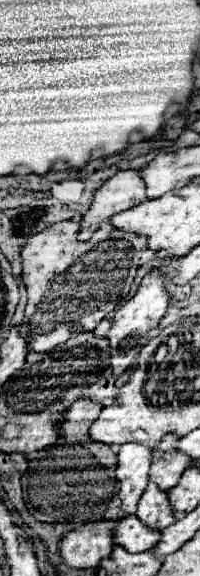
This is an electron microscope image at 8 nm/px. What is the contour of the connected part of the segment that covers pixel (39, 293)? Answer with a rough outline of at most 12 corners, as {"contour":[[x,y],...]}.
{"contour":[[61,221],[21,249],[21,335],[123,301],[147,241]]}

